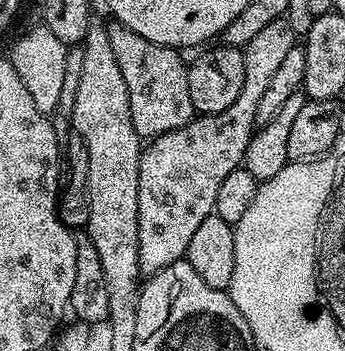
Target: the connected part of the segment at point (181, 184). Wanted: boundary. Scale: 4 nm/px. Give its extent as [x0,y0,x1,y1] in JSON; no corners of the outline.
[138,18,298,276]

